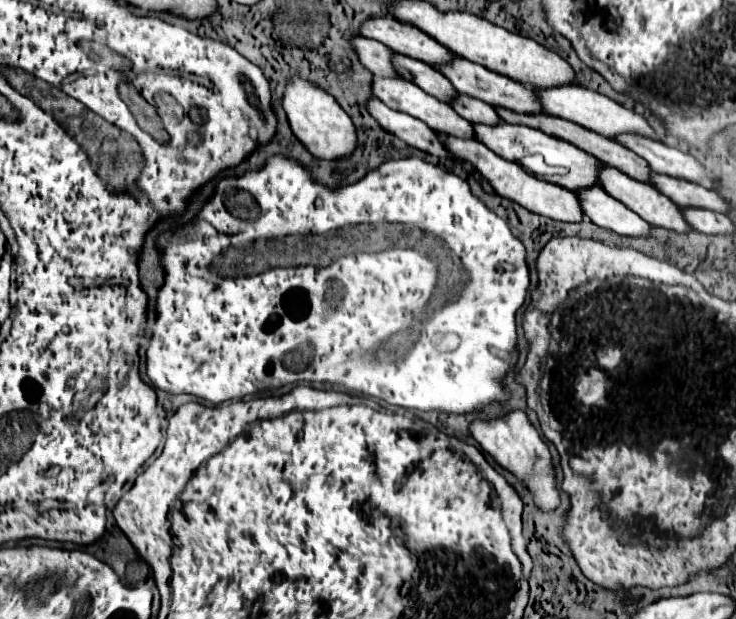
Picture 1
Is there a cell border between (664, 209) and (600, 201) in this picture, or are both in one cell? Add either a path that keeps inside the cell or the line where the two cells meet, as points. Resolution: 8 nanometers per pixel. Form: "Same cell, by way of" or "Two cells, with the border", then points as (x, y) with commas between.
Two cells, with the border (600, 185), (611, 197), (624, 203), (631, 211), (637, 213), (641, 219), (644, 219), (652, 226)

